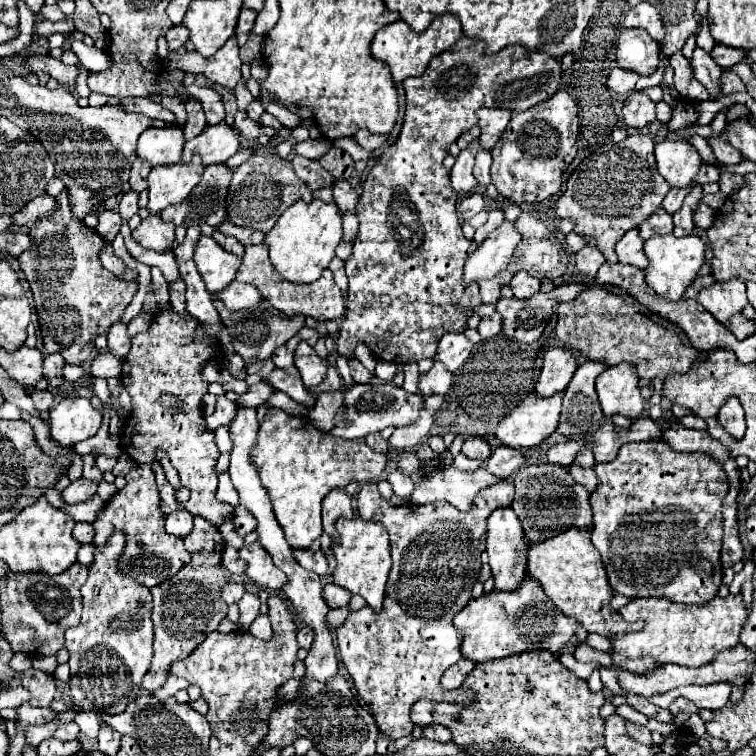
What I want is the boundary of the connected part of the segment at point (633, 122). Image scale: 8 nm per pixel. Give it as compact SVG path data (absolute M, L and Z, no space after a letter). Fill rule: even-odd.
M632 93L624 101L622 115L630 129L642 129L656 119L656 103L646 93Z

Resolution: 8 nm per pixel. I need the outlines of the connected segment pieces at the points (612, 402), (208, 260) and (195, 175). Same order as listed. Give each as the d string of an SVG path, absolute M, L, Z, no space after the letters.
M620 363L616 367L608 367L596 379L596 393L600 397L602 411L606 415L622 413L630 419L640 417L644 409L644 399L638 389L638 377L634 365Z
M202 235L194 251L194 261L200 277L206 283L206 289L210 293L218 293L234 281L242 257L236 257L234 253L222 249L212 237Z
M196 155L190 163L156 165L148 177L148 211L160 213L170 205L180 205L190 195L190 191L200 183L202 169L202 161Z

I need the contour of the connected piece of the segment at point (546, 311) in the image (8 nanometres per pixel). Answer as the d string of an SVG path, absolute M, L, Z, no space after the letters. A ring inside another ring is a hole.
M572 283L564 287L556 287L550 293L536 293L528 299L500 299L496 305L496 311L504 317L502 333L518 339L522 343L536 343L544 327L552 319L552 309L560 301L574 301L578 293L582 293L588 285L584 283Z

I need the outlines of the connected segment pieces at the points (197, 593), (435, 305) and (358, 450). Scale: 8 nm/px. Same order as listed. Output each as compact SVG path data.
M196 517L194 519L194 531L184 537L184 545L192 555L192 561L180 569L172 579L152 587L152 597L154 597L154 607L152 607L152 621L154 621L154 659L152 659L152 669L144 675L142 687L150 693L160 689L166 681L166 675L170 665L176 661L188 657L200 641L212 631L218 629L220 621L226 617L228 605L222 599L220 589L228 583L226 571L220 563L222 551L224 551L224 539L220 531L210 525L208 521Z
M462 37L458 43L454 43L448 51L436 55L428 69L424 71L422 77L408 77L404 81L404 91L406 91L406 115L404 115L404 125L402 125L402 133L398 137L398 141L394 145L390 145L374 163L374 167L370 169L366 181L364 181L364 191L360 195L360 201L356 205L356 217L360 221L360 231L356 235L354 247L352 247L352 255L346 259L346 275L348 275L348 301L346 301L346 315L344 315L344 323L340 323L340 333L336 339L336 353L346 357L348 361L354 359L354 349L358 343L366 343L368 349L372 351L372 355L378 361L388 361L388 363L418 363L422 359L434 359L436 355L436 345L440 341L440 337L448 331L456 331L456 333L464 333L466 331L466 321L472 315L470 311L482 305L482 297L478 293L478 285L464 285L464 263L466 259L476 251L476 243L466 239L462 233L462 227L458 223L458 215L456 215L456 199L458 193L452 189L448 177L450 171L442 165L442 161L448 155L448 147L470 127L476 125L478 117L476 111L486 105L486 107L502 107L508 111L524 111L530 109L532 105L538 105L540 101L546 101L548 97L552 97L558 91L560 85L560 77L562 77L562 67L560 61L556 61L556 57L548 55L548 53L540 53L536 49L524 49L524 45L508 45L504 47L500 53L492 53L492 57L488 57L488 53L484 53L484 43L482 41L468 41L468 37Z
M270 407L260 423L258 443L252 447L252 461L256 463L260 481L272 501L276 521L290 547L306 549L322 535L322 499L330 491L344 489L352 481L376 483L388 457L370 449L364 439L336 439L330 433L318 431L304 417L292 417L282 409Z

